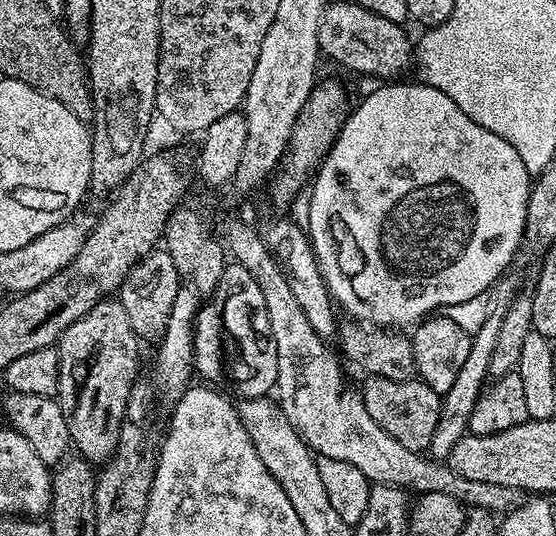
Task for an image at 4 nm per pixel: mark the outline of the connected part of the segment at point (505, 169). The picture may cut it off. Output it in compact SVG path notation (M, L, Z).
M382 83L382 84L379 84L379 85L382 85L382 86L380 86L380 87L379 87L379 89L374 89L374 90L372 90L372 91L371 91L371 93L370 93L370 94L368 94L368 95L367 95L367 97L366 97L366 98L364 98L364 99L363 99L363 101L362 101L362 102L360 102L360 103L359 103L359 105L358 105L358 106L356 106L356 104L355 104L355 105L354 105L354 106L353 106L353 109L352 109L352 110L351 110L351 111L350 111L350 112L349 112L349 116L348 116L348 117L347 117L347 118L346 118L346 120L345 120L345 121L344 121L344 122L343 122L343 124L342 124L342 129L341 129L341 130L340 130L340 131L339 131L339 133L338 133L338 137L337 137L337 138L336 138L336 139L335 139L335 141L334 141L334 145L333 145L333 146L331 146L331 148L330 148L330 152L329 152L329 153L327 153L327 155L326 155L326 156L325 156L325 157L324 157L324 158L323 158L323 160L322 160L322 162L321 162L321 164L319 164L319 166L318 166L318 168L317 168L317 170L316 170L316 172L315 172L315 173L314 173L314 174L313 174L313 177L312 177L312 186L313 186L313 188L314 188L314 189L313 189L313 191L312 191L312 201L311 201L311 219L310 219L310 226L309 226L309 228L308 228L308 236L309 236L309 238L310 238L310 246L311 246L311 247L313 247L313 248L314 248L314 254L315 254L315 255L316 255L316 259L317 259L317 260L318 260L318 269L319 269L319 271L321 271L321 272L322 272L322 278L323 278L323 279L324 279L324 283L325 283L325 284L326 284L326 286L327 286L327 287L328 287L328 291L329 291L329 292L330 292L330 295L331 295L331 298L332 298L332 300L333 300L333 302L334 302L334 304L335 304L335 306L337 306L337 308L338 308L338 309L339 309L339 310L341 310L341 312L342 312L342 309L343 309L343 311L344 311L344 312L346 312L346 313L347 313L347 315L348 315L348 316L350 316L350 317L347 317L347 318L350 318L350 319L353 319L353 320L354 320L354 321L355 321L355 322L358 322L358 323L365 323L365 324L366 324L366 325L367 325L367 326L370 326L370 327L381 327L381 328L383 328L383 329L385 329L385 330L387 330L387 331L390 331L390 330L393 330L393 329L394 329L394 328L395 328L395 327L402 327L402 326L398 326L398 325L407 325L407 327L413 327L413 326L415 326L415 325L417 325L417 324L418 324L418 322L420 322L420 321L424 321L424 320L426 320L426 318L427 318L427 317L429 317L429 316L431 316L431 315L434 315L434 314L437 314L437 313L438 313L438 312L439 312L439 311L445 311L445 310L446 310L446 308L448 308L448 307L449 307L449 306L450 306L450 305L451 305L451 304L452 304L452 303L465 303L465 301L467 301L467 299L476 299L476 295L480 295L480 294L481 294L481 293L485 293L485 292L487 292L487 290L489 290L489 288L490 288L490 286L491 286L491 285L493 285L493 284L494 284L494 282L495 282L495 281L497 281L497 280L498 280L498 278L499 278L499 277L501 277L501 276L502 276L502 274L503 274L503 273L505 273L505 272L507 272L507 270L509 270L509 269L510 269L510 268L511 268L511 265L510 265L510 260L512 260L512 259L513 259L513 257L514 257L514 256L516 256L516 255L517 255L517 253L518 253L518 249L519 249L519 253L520 253L520 246L521 246L521 245L522 245L522 232L523 232L523 231L524 231L524 230L526 230L526 212L527 212L527 211L528 211L528 195L529 195L529 194L530 194L530 187L531 187L531 184L532 184L532 175L531 175L531 174L530 174L530 173L529 173L529 171L528 171L528 170L526 170L526 168L525 168L525 167L524 167L524 163L523 163L523 161L521 161L521 160L520 160L520 155L516 155L516 150L514 150L514 148L512 148L512 143L507 143L507 142L506 142L506 140L504 140L504 139L500 139L500 135L492 135L492 131L488 131L488 130L487 130L487 129L485 129L485 128L484 128L484 127L480 127L480 123L472 123L472 119L468 119L468 115L464 115L464 111L460 111L460 107L456 107L456 103L452 103L452 99L448 99L448 95L444 95L444 91L436 91L436 87L432 87L432 86L431 86L431 85L428 85L428 84L425 84L425 83L417 83L417 84L418 84L418 85L398 85L398 84L402 84L402 83Z

